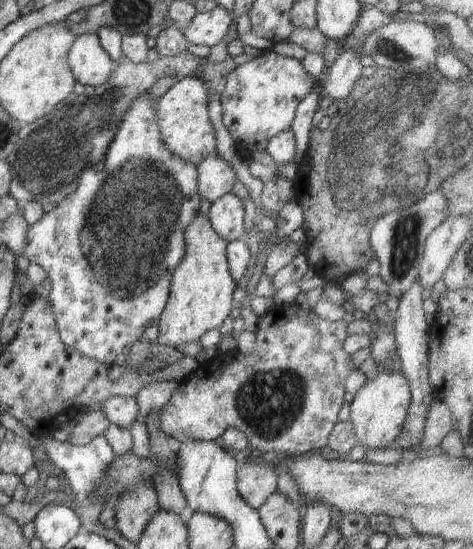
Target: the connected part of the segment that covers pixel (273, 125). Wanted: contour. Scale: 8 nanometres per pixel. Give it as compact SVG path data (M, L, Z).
M269 50L250 62L237 65L226 78L227 84L220 97L223 124L235 144L252 148L257 144L257 150L262 151L273 136L291 129L299 103L319 84L305 70L302 61Z

